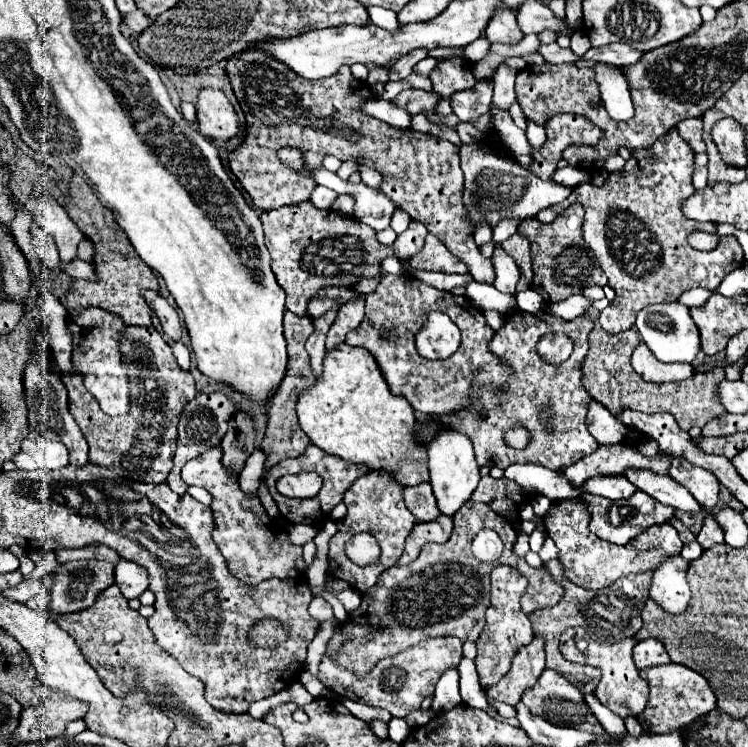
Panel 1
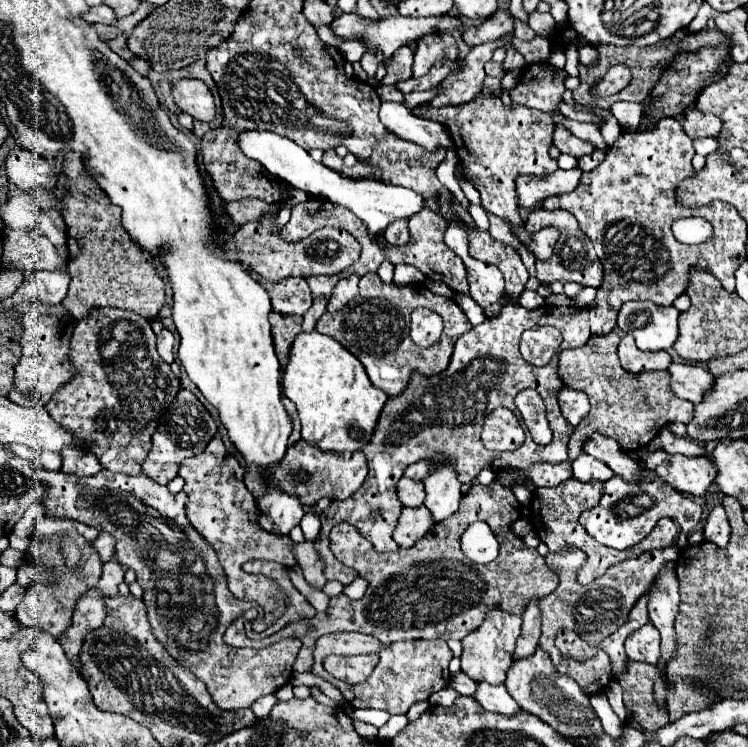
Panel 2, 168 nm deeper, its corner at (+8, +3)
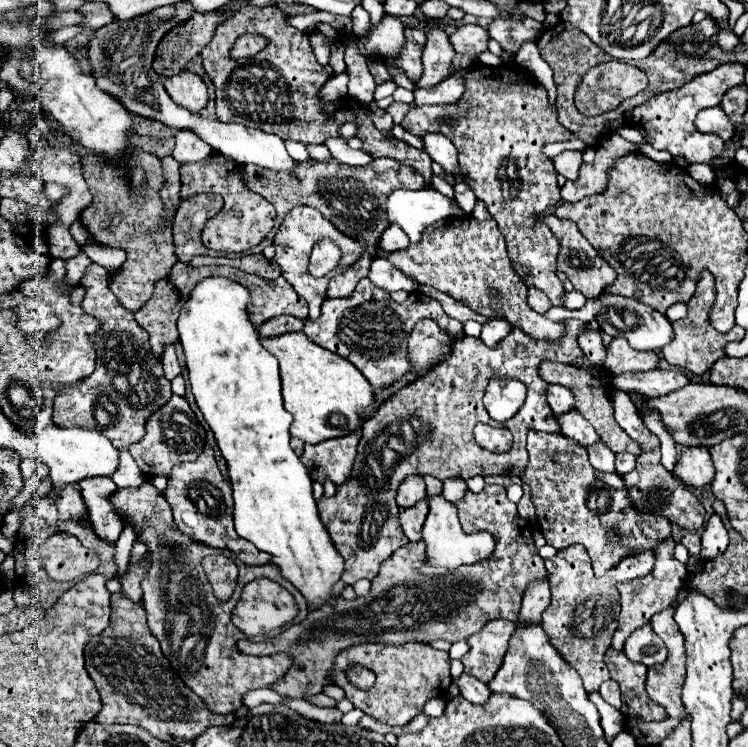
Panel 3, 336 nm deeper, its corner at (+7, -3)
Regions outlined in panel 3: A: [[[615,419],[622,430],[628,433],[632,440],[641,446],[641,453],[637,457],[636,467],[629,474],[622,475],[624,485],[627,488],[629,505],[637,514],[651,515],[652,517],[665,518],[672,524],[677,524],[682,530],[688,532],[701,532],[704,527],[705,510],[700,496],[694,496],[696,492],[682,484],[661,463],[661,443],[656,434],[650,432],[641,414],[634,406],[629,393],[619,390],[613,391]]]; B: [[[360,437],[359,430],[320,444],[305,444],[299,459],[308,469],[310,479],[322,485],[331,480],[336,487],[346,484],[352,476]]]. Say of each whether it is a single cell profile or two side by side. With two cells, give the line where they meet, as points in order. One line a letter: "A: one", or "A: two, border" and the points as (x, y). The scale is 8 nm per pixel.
A: one
B: one

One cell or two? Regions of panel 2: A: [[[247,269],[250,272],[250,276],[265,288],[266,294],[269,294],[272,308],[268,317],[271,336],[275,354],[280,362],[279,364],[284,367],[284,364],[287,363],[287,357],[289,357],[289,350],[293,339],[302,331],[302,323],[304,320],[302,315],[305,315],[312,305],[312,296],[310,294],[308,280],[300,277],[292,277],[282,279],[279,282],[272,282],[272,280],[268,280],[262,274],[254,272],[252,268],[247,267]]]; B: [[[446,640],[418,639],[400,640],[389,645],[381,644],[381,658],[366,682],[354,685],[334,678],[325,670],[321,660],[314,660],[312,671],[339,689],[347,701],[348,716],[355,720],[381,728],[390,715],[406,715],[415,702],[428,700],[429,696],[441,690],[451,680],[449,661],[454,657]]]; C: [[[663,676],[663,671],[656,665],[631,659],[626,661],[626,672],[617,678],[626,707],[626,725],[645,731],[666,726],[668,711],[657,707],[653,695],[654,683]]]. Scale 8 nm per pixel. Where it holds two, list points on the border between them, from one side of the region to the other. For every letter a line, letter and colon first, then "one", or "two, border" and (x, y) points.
A: two, border (272, 311), (287, 313), (301, 315)
B: two, border (349, 708), (378, 708), (383, 709), (389, 715)
C: one

